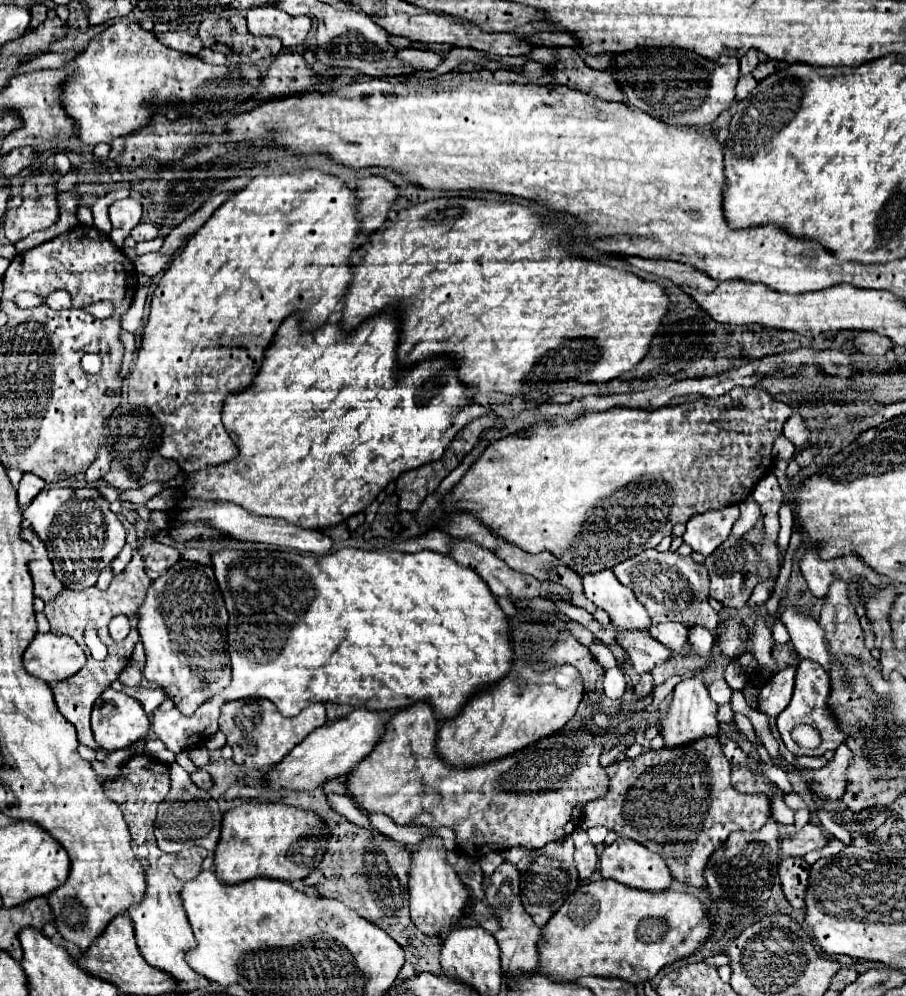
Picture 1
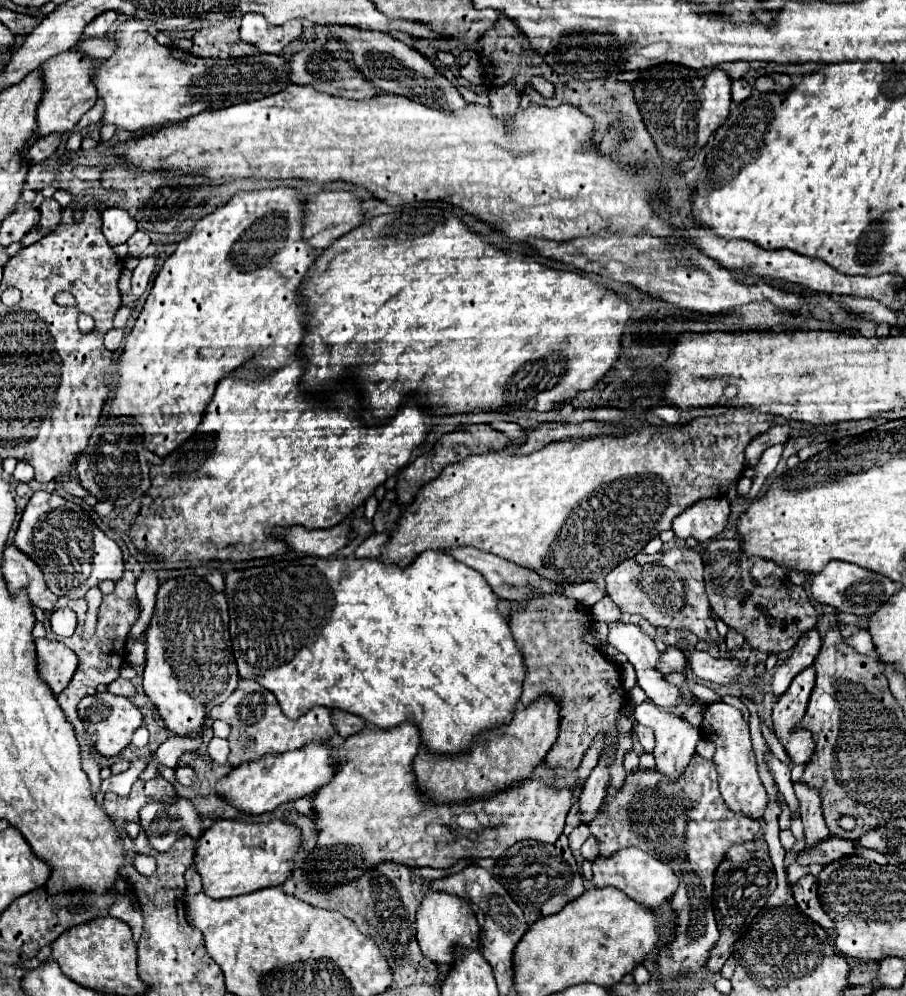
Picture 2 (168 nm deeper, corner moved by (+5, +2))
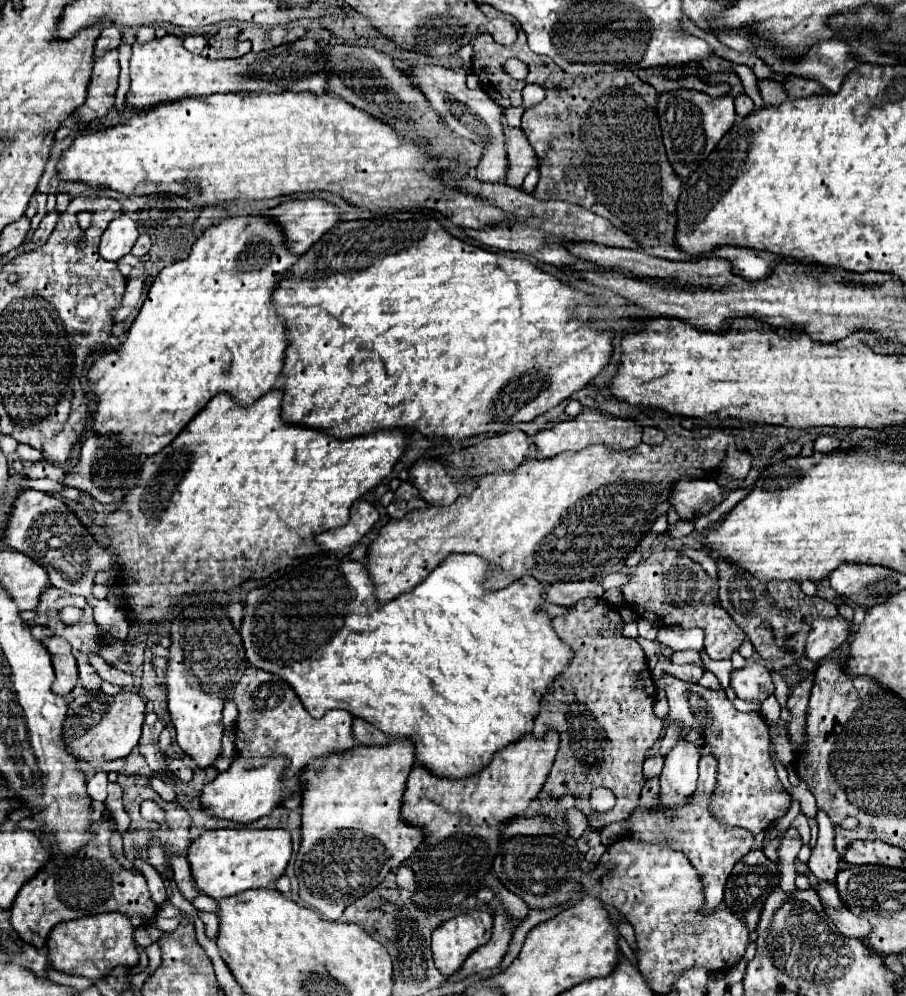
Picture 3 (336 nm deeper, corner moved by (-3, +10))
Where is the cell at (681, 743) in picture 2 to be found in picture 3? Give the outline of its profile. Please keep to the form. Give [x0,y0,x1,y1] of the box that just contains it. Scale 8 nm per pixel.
[660,740,698,808]

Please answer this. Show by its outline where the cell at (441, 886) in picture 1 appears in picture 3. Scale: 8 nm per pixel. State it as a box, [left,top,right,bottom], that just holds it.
[432,914,492,978]

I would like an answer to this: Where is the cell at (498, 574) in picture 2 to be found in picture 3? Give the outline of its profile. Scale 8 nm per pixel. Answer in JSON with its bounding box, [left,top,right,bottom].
[546,582,604,606]

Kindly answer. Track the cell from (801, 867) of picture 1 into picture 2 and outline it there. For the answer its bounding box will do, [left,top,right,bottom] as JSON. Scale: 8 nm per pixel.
[792,874,832,928]

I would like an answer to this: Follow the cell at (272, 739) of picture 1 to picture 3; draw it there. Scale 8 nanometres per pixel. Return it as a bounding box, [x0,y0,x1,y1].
[234,666,354,776]

